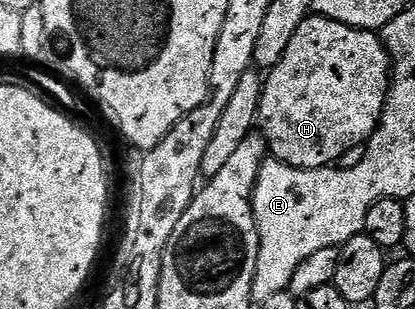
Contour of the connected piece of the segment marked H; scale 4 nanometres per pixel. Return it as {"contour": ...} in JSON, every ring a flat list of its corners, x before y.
{"contour":[[307,16,300,30,296,30,292,42,288,42,284,58,280,58,275,68,269,69,262,85,258,124,266,137,269,155,293,168,337,165,348,150,366,144,378,129,391,87,392,61,378,32,344,26,327,16]]}

